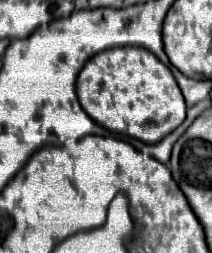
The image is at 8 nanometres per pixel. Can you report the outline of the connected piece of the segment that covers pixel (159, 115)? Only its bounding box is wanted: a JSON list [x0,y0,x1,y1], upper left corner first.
[77,47,187,143]

